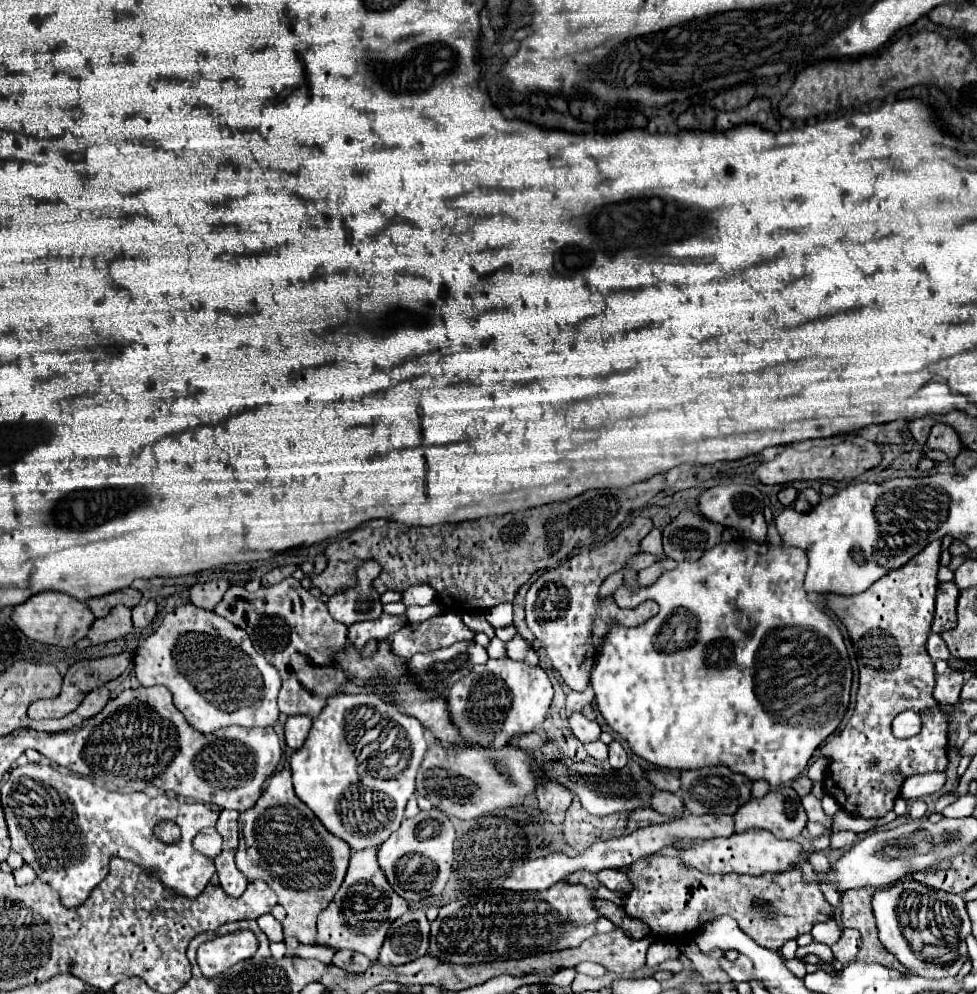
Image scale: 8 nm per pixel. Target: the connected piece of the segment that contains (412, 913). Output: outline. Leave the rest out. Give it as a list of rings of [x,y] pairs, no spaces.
[[[408,909],[404,917],[392,923],[388,937],[382,945],[378,963],[382,965],[404,965],[416,961],[428,951],[430,923],[422,909]]]

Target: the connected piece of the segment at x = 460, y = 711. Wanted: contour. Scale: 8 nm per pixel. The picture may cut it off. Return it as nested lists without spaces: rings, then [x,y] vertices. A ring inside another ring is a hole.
[[[510,657],[488,659],[464,675],[448,693],[452,721],[468,739],[464,747],[500,749],[512,735],[530,733],[544,723],[552,701],[552,683],[540,665],[528,665]]]

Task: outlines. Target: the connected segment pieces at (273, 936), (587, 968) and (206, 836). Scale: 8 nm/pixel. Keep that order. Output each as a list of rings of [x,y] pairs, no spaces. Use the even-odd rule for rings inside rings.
[[[264,915],[258,919],[260,929],[268,935],[270,941],[282,941],[282,925],[272,917],[272,915]]]
[[[580,963],[576,967],[576,971],[584,973],[584,975],[590,975],[590,977],[602,977],[606,973],[606,969],[602,965],[598,965],[598,963]]]
[[[206,827],[194,837],[194,849],[198,849],[200,853],[214,859],[222,849],[222,837],[218,835],[218,831],[214,827]]]

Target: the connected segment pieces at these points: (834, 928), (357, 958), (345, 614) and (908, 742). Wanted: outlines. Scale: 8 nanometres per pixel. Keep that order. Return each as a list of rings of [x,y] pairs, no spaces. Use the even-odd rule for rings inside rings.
[[[828,919],[828,921],[824,921],[824,923],[818,923],[818,925],[812,929],[812,935],[814,935],[814,941],[820,941],[820,943],[832,947],[832,945],[840,939],[842,929],[840,929],[840,925],[838,925],[836,919]]]
[[[338,951],[332,957],[332,965],[352,971],[352,973],[364,973],[364,969],[368,969],[370,961],[368,961],[368,957],[356,953],[356,951]]]
[[[364,561],[356,569],[356,585],[342,589],[328,599],[330,615],[336,621],[350,627],[352,623],[376,619],[382,615],[380,593],[376,593],[372,587],[372,581],[380,575],[380,569],[382,567],[376,561]]]
[[[934,541],[906,567],[884,575],[864,593],[856,597],[826,595],[826,607],[840,617],[848,635],[852,635],[860,687],[848,725],[820,747],[820,757],[828,759],[824,789],[844,811],[860,817],[888,813],[908,777],[946,771],[948,767],[948,713],[932,697],[936,673],[926,651],[934,619],[938,559],[940,541]],[[906,709],[922,717],[922,731],[910,739],[896,739],[892,735],[892,719]]]

